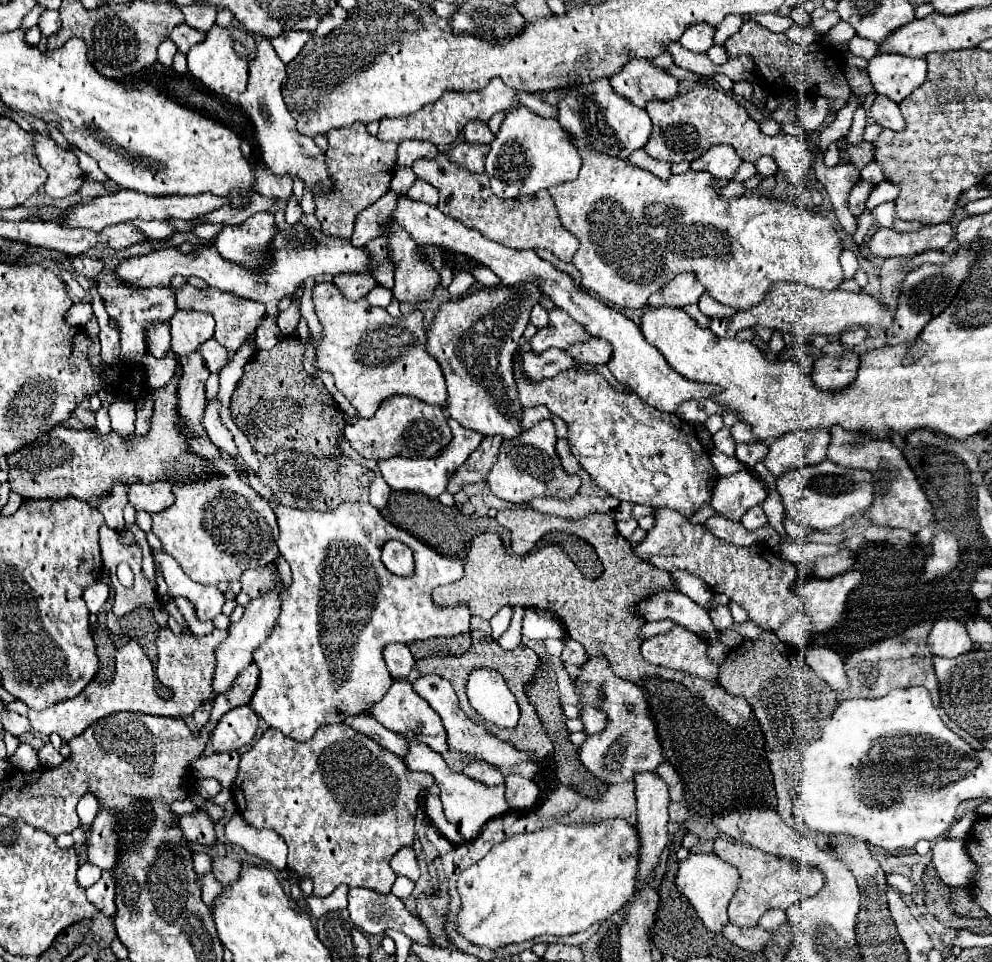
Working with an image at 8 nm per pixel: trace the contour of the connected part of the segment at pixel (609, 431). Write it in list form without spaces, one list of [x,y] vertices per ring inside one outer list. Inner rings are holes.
[[[577,368],[563,370],[557,376],[541,382],[531,382],[517,376],[517,388],[519,388],[519,402],[523,408],[543,404],[549,408],[549,412],[553,412],[553,416],[565,420],[569,428],[567,442],[571,454],[579,458],[581,468],[591,476],[595,486],[605,490],[613,498],[653,508],[669,508],[685,518],[693,516],[703,506],[703,502],[711,498],[711,490],[719,474],[709,460],[709,450],[699,442],[695,428],[691,428],[689,422],[683,422],[675,414],[659,412],[653,406],[645,404],[633,392],[631,394],[617,392],[597,372],[581,372]]]

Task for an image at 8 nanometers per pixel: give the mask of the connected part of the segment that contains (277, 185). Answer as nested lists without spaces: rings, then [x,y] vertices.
[[[255,164],[255,190],[267,198],[281,198],[289,202],[293,194],[293,182],[287,176],[273,176],[265,164]]]

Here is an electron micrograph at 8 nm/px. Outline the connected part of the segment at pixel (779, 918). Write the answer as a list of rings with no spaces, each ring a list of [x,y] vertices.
[[[769,910],[769,912],[759,920],[759,926],[763,926],[767,932],[773,932],[773,930],[777,930],[783,922],[785,922],[785,912],[783,912],[783,910]]]

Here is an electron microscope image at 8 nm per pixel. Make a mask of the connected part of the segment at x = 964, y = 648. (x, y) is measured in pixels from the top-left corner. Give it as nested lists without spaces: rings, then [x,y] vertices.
[[[937,620],[929,632],[927,648],[933,656],[955,658],[973,648],[973,642],[961,622]]]

